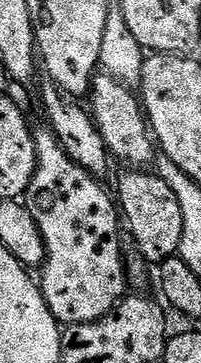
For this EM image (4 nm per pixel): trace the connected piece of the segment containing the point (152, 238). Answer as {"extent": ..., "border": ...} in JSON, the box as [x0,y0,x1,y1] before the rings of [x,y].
{"extent":[114,171,182,267],"border":[[[124,171],[117,183],[116,189],[114,185],[114,193],[118,198],[118,208],[122,214],[123,224],[132,232],[132,241],[136,244],[136,249],[141,258],[149,266],[159,267],[164,260],[177,256],[180,252],[180,244],[182,243],[182,207],[178,207],[178,199],[174,195],[174,191],[170,191],[170,187],[166,187],[166,183],[162,178],[157,177],[152,171]]]}

